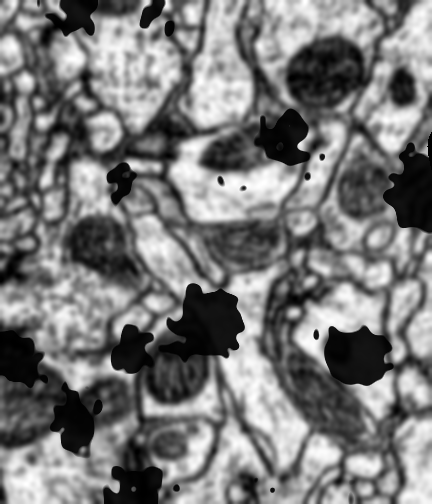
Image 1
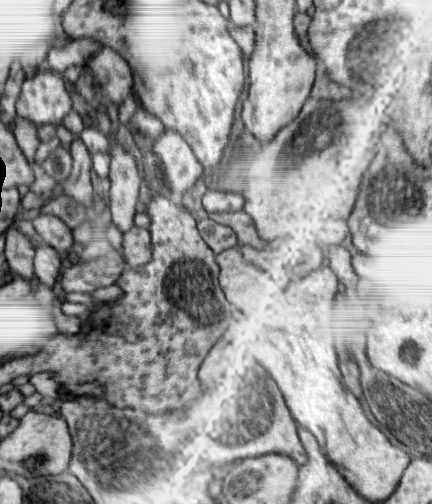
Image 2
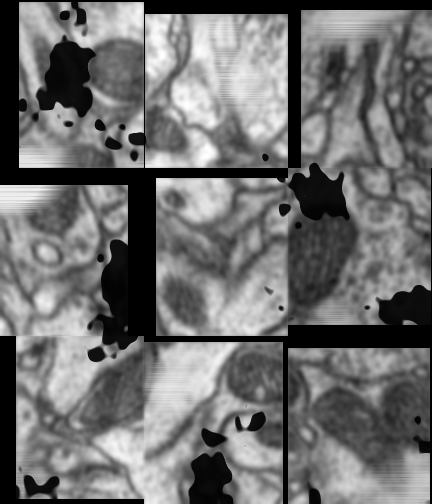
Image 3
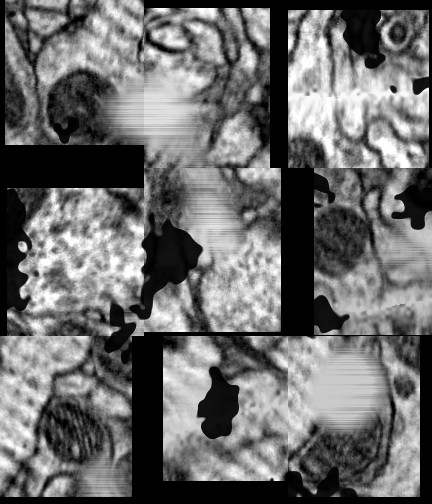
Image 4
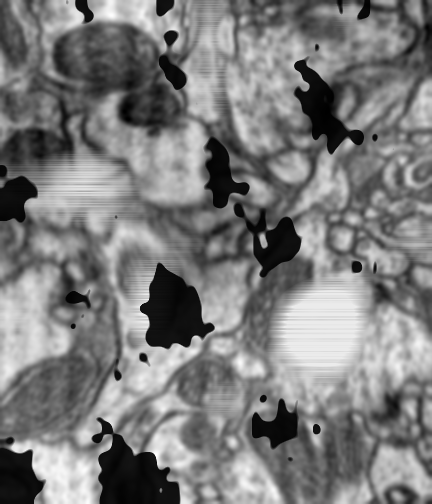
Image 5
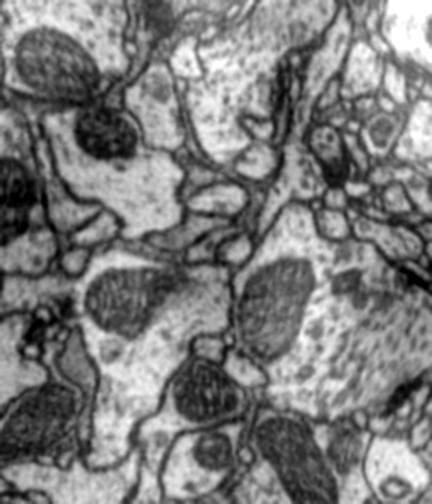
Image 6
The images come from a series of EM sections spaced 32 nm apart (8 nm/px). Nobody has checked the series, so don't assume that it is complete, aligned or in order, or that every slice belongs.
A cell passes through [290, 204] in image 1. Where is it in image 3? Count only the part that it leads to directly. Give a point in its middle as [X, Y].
[99, 189]

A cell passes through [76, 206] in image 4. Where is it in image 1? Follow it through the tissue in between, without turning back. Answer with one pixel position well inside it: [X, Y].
[59, 291]

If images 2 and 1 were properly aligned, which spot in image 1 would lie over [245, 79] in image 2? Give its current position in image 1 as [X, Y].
[187, 76]

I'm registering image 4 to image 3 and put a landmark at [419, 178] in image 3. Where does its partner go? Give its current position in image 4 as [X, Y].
[393, 123]

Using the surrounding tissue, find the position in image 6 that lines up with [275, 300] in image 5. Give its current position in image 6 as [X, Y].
[269, 306]

